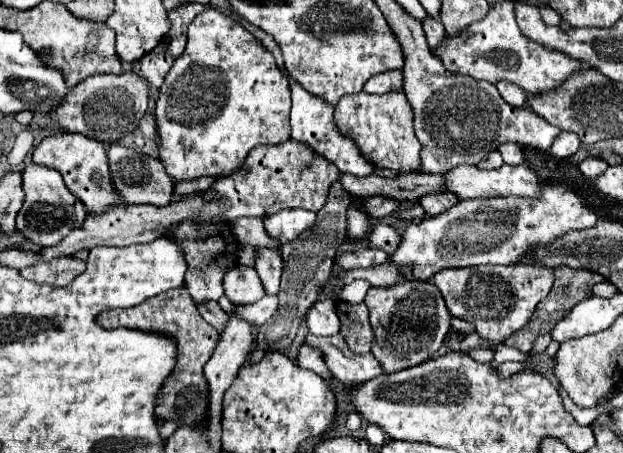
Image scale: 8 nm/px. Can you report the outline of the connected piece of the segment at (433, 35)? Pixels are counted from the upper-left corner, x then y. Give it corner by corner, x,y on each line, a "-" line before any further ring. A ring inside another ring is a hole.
425,16
425,18
423,18
423,30
425,30
425,36
427,36
429,48
435,48
435,46
447,36
441,20
437,20
437,18
433,18
433,16

